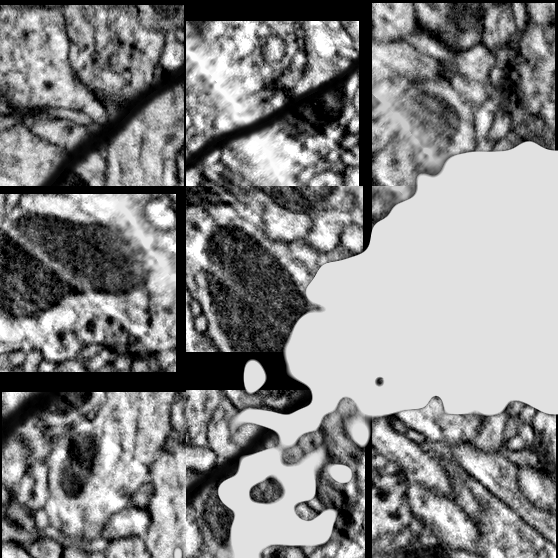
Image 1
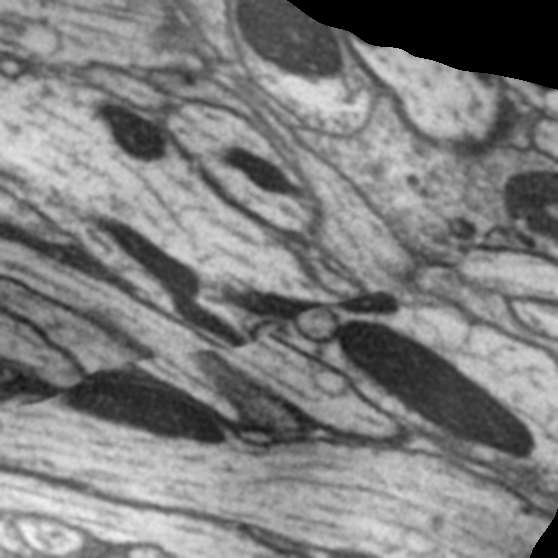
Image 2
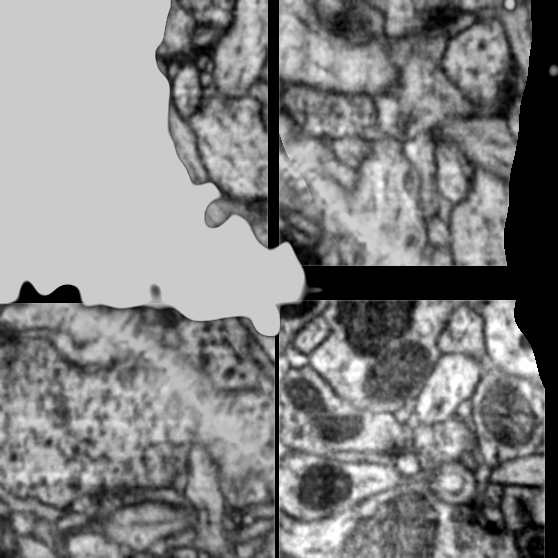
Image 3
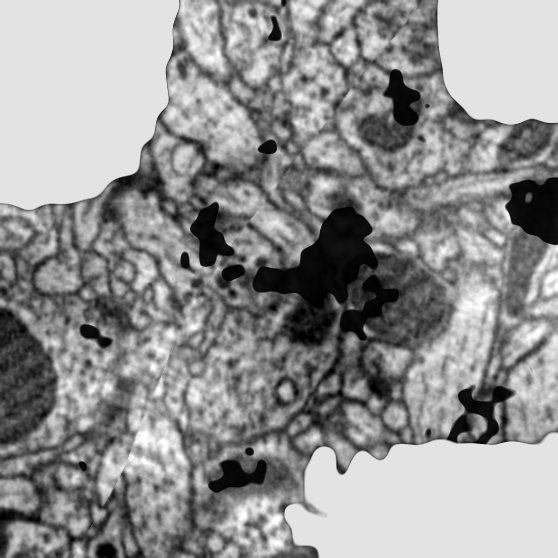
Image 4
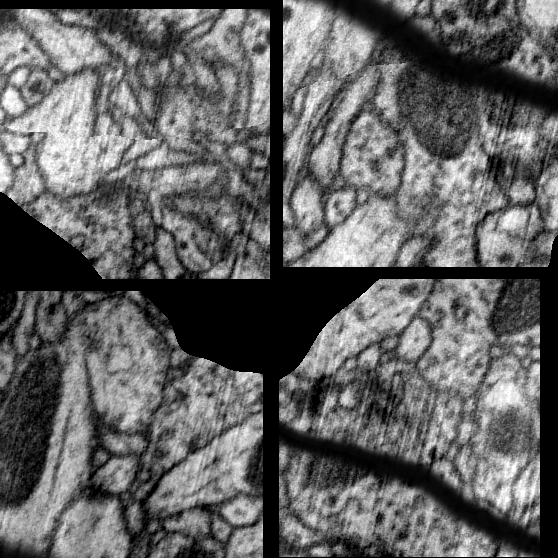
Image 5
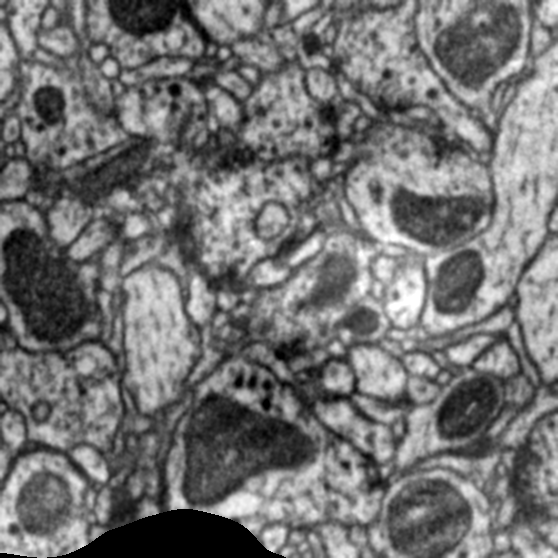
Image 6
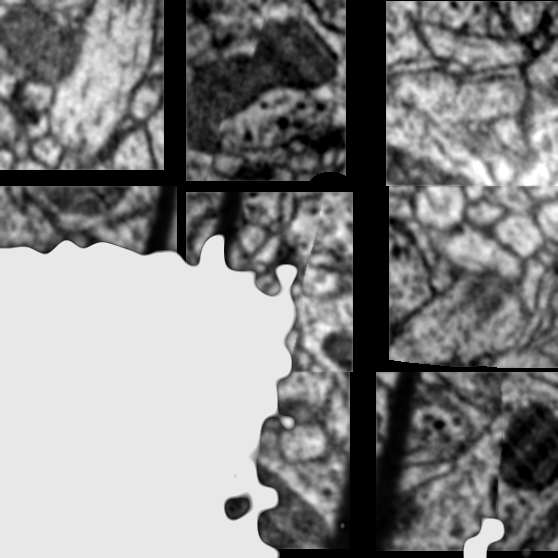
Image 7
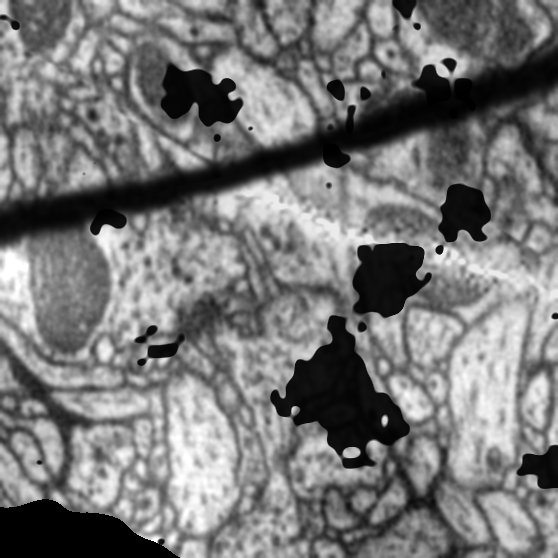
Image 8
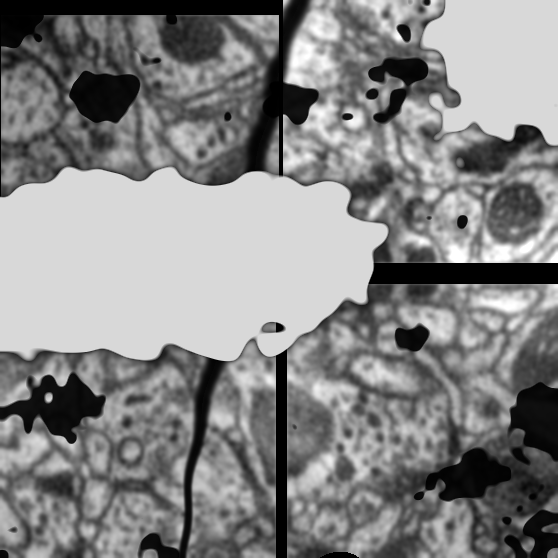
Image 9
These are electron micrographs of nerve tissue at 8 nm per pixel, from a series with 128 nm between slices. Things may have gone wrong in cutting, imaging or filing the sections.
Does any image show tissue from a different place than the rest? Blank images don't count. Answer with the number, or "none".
2

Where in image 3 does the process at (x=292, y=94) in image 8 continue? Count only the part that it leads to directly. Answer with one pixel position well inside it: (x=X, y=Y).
(x=239, y=155)

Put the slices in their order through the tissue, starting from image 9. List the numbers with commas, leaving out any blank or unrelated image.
9, 6, 1, 7, 4, 8, 5, 3

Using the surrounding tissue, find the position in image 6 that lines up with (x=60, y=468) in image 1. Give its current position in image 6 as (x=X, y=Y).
(x=431, y=291)

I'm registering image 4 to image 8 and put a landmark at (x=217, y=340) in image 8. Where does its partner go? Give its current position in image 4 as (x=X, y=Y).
(x=173, y=398)

